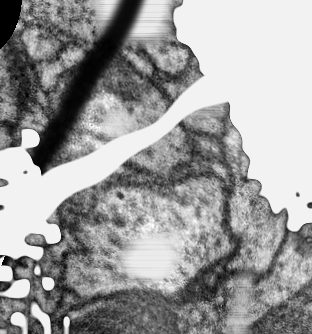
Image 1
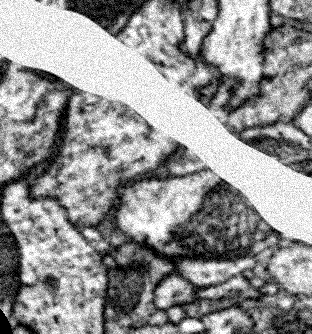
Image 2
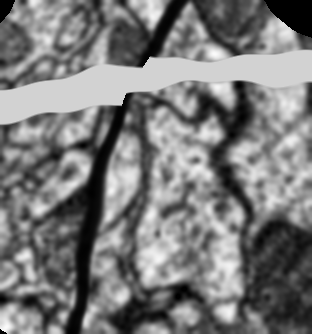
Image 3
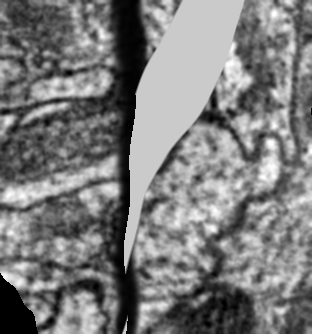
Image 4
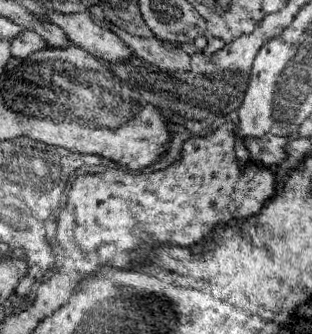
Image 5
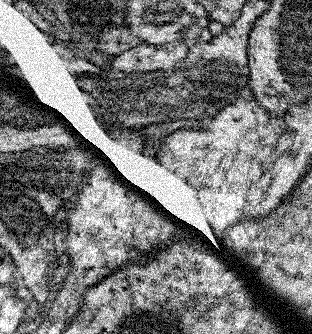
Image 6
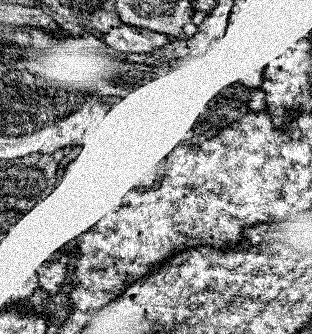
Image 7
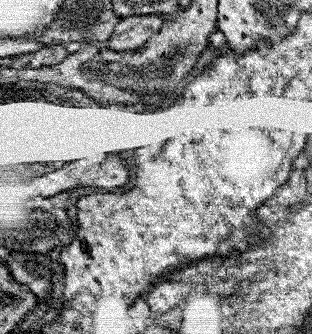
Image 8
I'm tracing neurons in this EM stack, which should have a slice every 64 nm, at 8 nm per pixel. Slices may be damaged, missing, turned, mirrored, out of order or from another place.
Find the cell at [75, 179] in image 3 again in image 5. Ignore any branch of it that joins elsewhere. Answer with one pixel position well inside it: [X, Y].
[80, 29]

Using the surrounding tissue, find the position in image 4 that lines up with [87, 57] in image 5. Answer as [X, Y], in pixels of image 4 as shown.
[63, 105]

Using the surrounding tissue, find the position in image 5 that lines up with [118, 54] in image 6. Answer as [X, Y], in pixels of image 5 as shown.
[134, 36]

